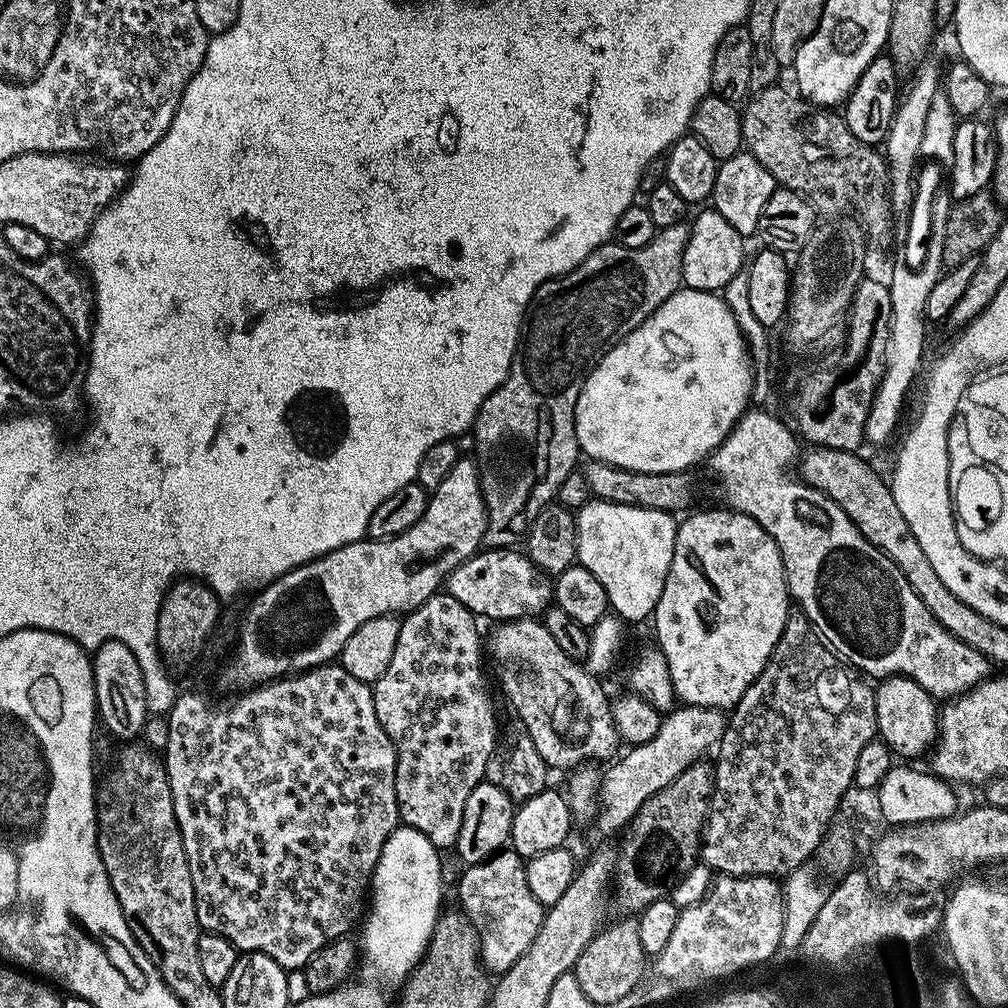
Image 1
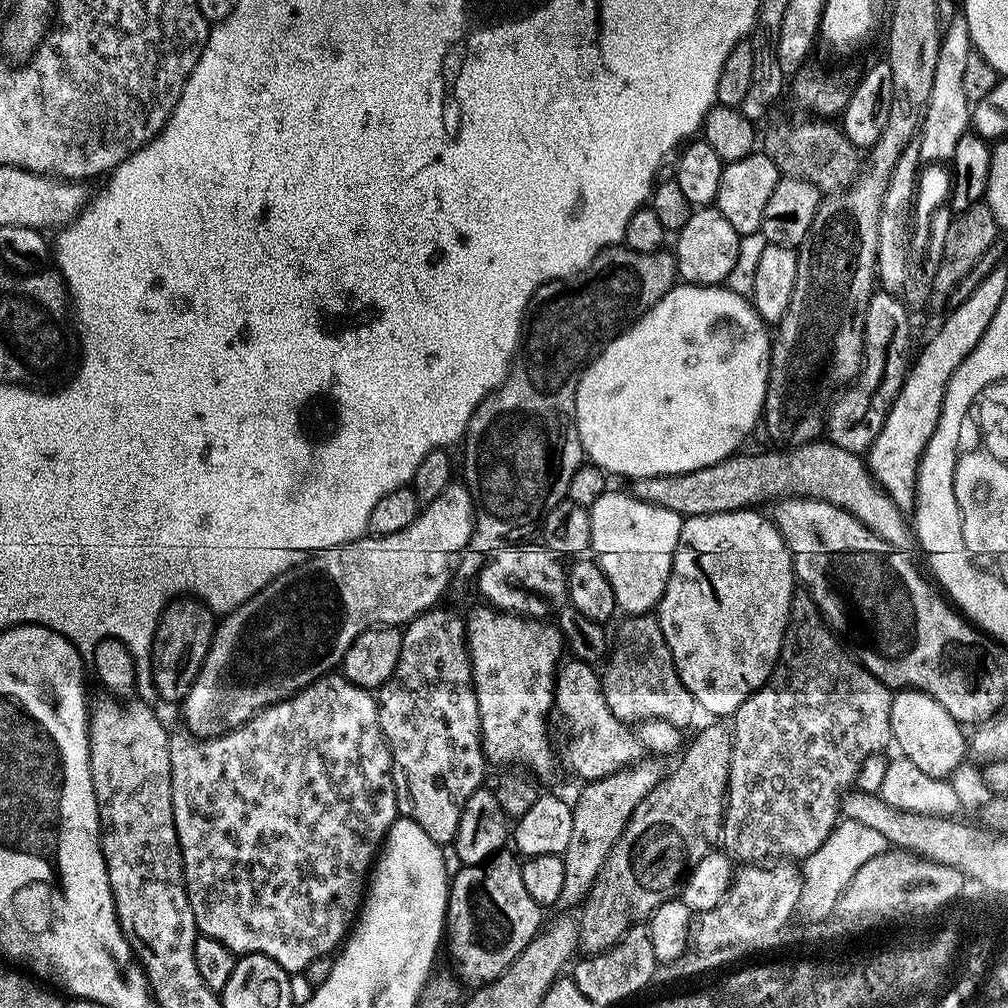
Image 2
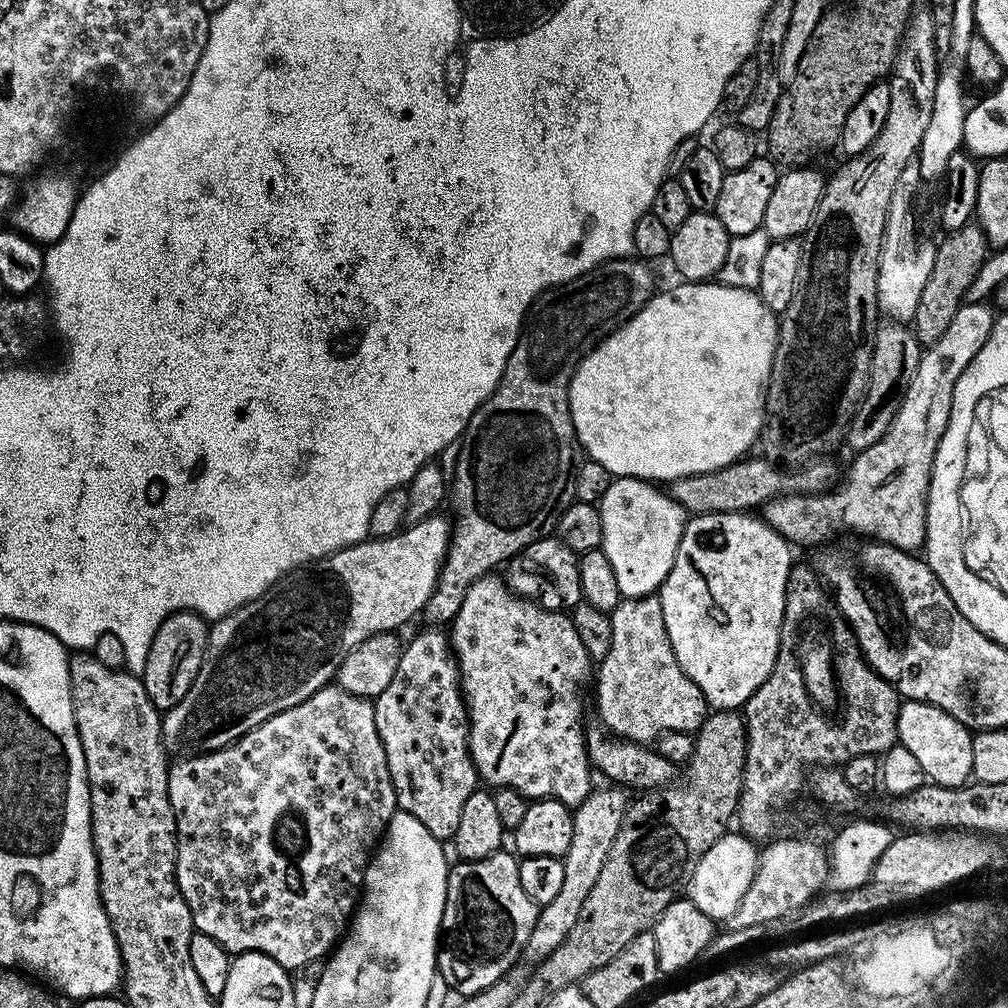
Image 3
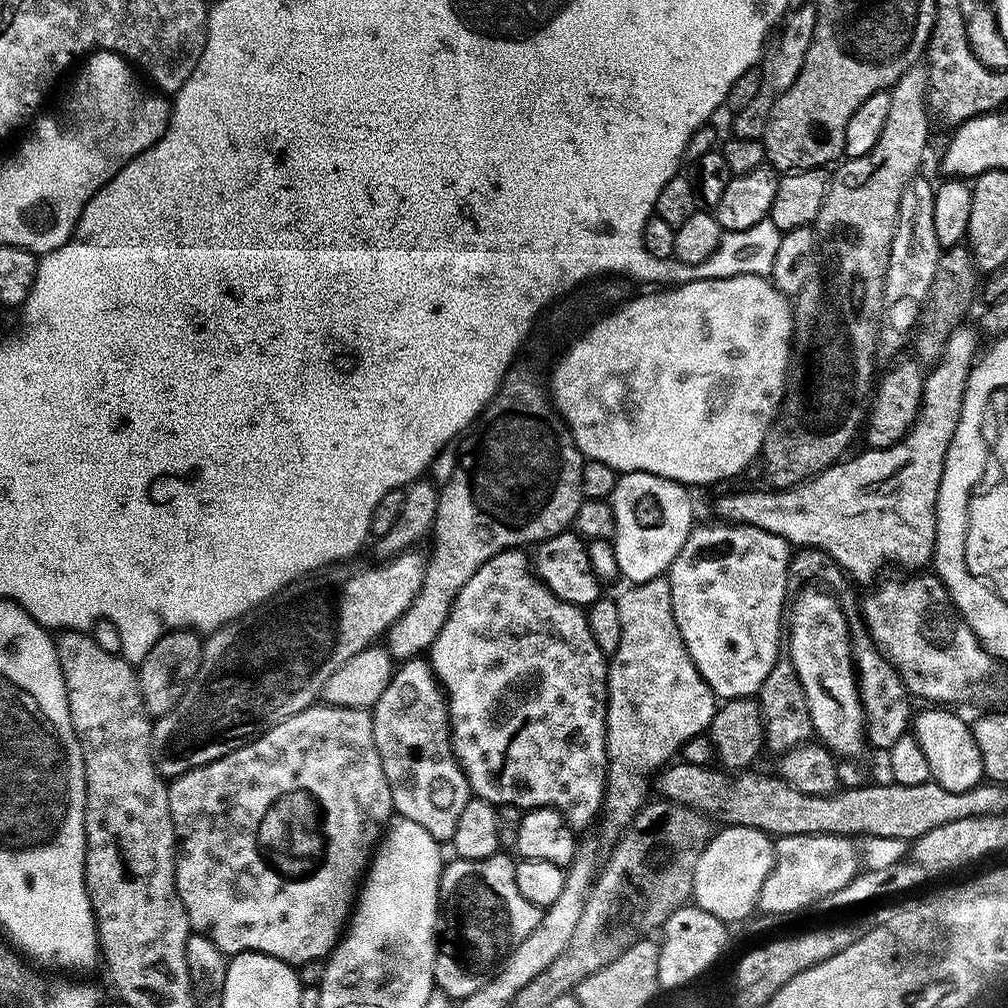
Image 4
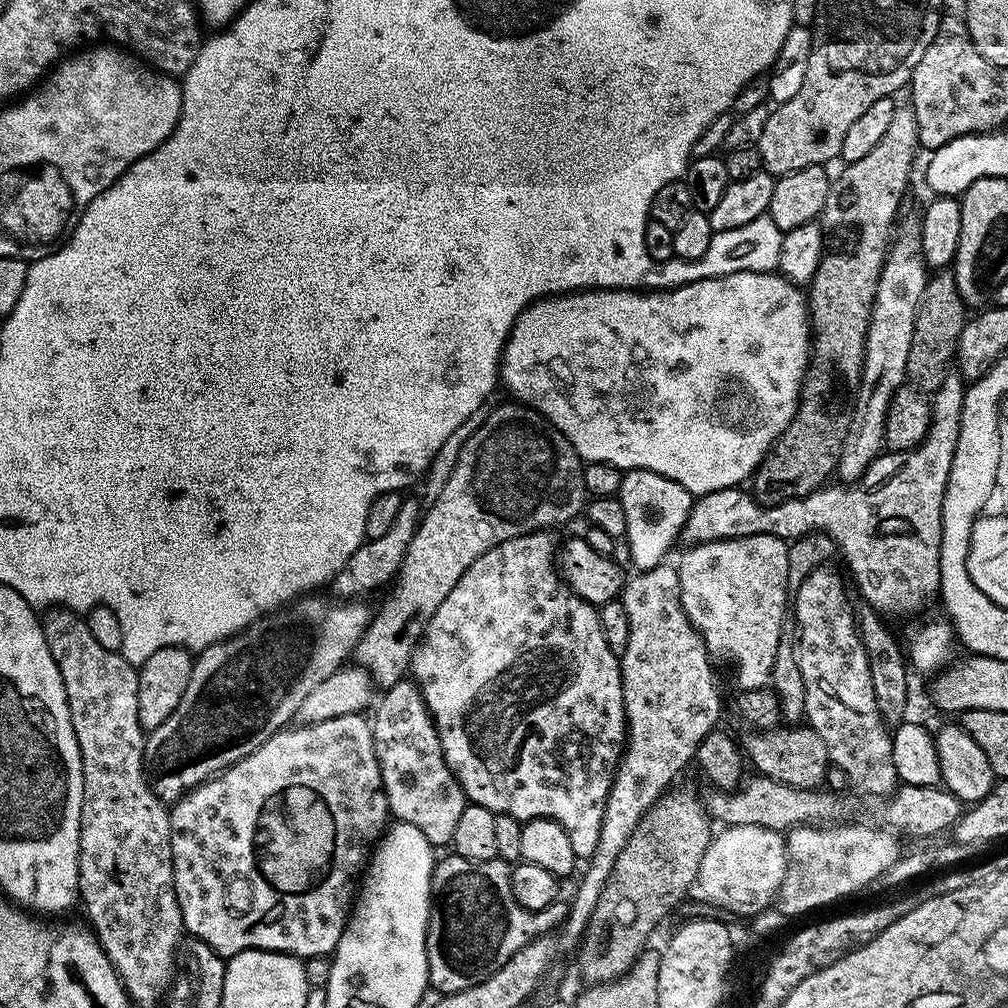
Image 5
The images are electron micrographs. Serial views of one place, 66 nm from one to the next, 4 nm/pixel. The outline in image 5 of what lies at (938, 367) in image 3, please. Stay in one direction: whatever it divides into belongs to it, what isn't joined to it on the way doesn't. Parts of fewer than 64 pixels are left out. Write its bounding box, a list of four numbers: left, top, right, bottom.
[679,374,966,617]

